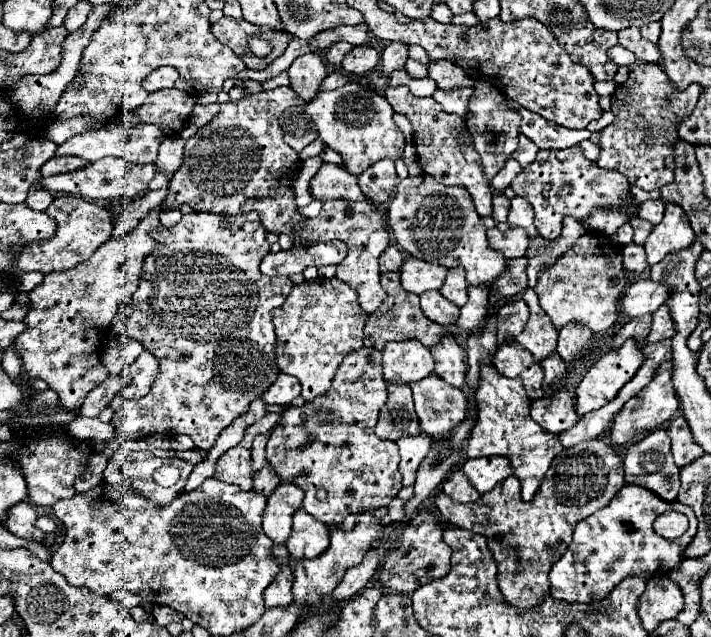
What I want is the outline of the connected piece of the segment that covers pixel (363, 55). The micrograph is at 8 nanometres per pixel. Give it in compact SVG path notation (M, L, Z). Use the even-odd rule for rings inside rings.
M360 45L360 47L354 47L342 61L342 67L344 71L348 73L366 73L366 71L372 71L380 61L380 55L374 47L370 45Z

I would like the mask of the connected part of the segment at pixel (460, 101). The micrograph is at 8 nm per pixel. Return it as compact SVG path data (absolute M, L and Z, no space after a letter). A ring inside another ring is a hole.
M466 87L466 89L456 89L452 93L444 93L444 91L436 91L434 99L442 105L442 109L446 113L456 113L464 119L464 113L468 113L468 101L474 95L474 87Z

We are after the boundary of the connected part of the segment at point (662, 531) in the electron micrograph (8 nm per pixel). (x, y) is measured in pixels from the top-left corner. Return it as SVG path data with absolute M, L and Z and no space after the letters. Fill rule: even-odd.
M676 511L664 513L654 521L654 531L666 539L680 537L686 529L688 529L688 517L682 513L676 513Z

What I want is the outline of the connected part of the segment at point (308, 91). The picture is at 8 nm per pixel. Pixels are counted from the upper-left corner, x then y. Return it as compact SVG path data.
M308 53L308 55L302 55L300 59L294 61L294 65L288 69L288 75L292 81L292 89L304 101L310 101L316 97L318 85L328 75L328 71L326 71L326 65L318 53Z

